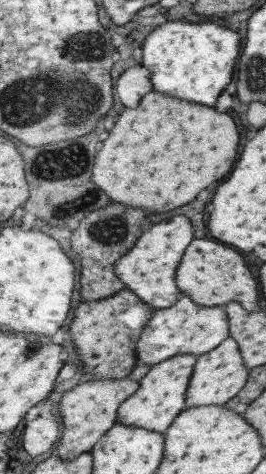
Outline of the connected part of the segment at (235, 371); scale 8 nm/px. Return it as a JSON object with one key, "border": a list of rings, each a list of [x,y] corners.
{"border":[[[226,337],[216,348],[196,357],[184,393],[184,408],[228,402],[245,385],[249,370],[243,365],[236,342]]]}

